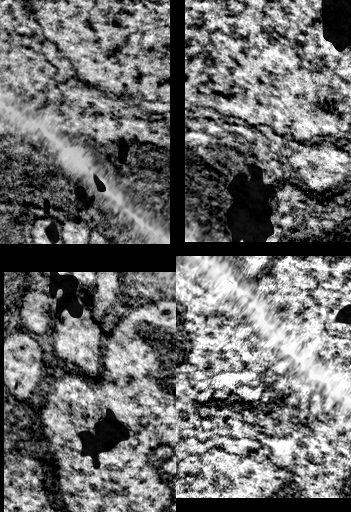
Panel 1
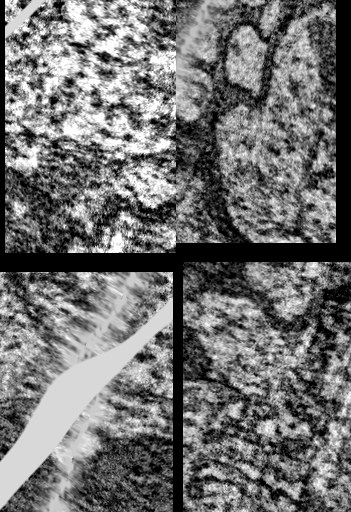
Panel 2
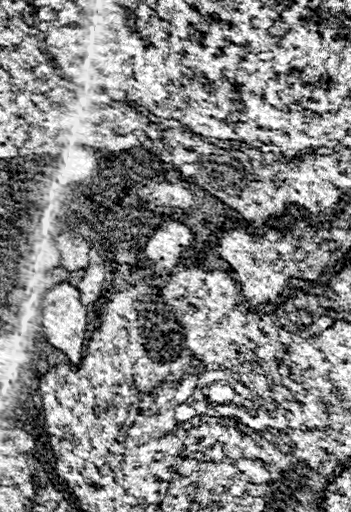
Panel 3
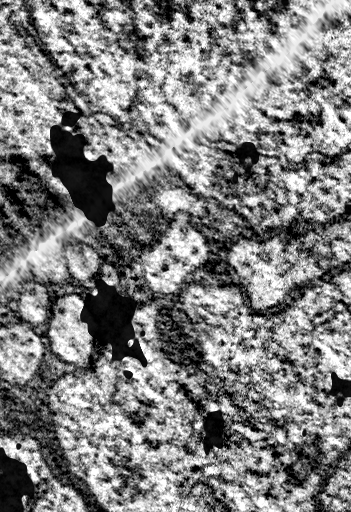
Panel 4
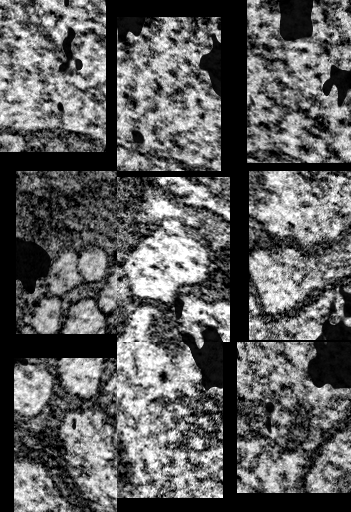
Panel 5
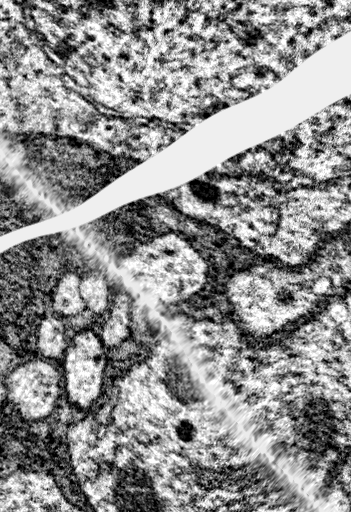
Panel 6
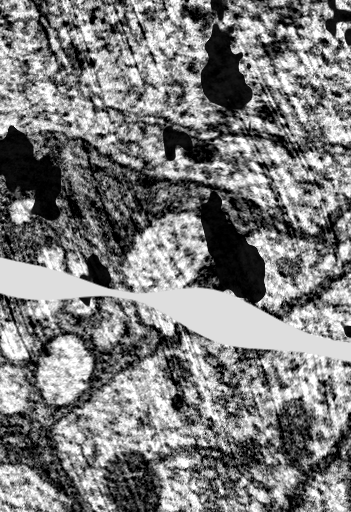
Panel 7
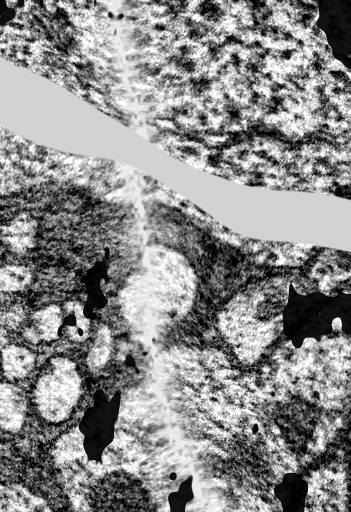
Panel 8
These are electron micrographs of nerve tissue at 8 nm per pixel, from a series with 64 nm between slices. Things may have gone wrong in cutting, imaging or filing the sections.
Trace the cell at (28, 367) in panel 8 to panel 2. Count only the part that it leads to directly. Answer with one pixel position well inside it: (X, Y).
(208, 47)

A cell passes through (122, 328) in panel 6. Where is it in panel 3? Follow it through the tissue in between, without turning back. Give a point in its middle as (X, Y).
(90, 288)

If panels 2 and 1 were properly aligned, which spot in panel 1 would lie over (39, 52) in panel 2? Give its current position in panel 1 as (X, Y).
(213, 30)

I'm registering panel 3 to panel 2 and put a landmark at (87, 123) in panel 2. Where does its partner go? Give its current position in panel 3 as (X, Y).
(251, 118)

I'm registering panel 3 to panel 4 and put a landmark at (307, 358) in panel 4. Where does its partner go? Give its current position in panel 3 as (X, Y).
(304, 367)

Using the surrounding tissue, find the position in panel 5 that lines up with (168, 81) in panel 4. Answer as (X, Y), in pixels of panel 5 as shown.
(158, 92)

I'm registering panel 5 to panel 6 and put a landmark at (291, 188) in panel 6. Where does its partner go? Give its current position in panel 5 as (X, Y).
(324, 178)

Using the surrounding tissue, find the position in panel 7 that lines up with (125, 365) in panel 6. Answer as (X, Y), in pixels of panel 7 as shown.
(121, 358)

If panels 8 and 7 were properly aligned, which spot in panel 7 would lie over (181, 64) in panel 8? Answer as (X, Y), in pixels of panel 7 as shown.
(173, 65)

